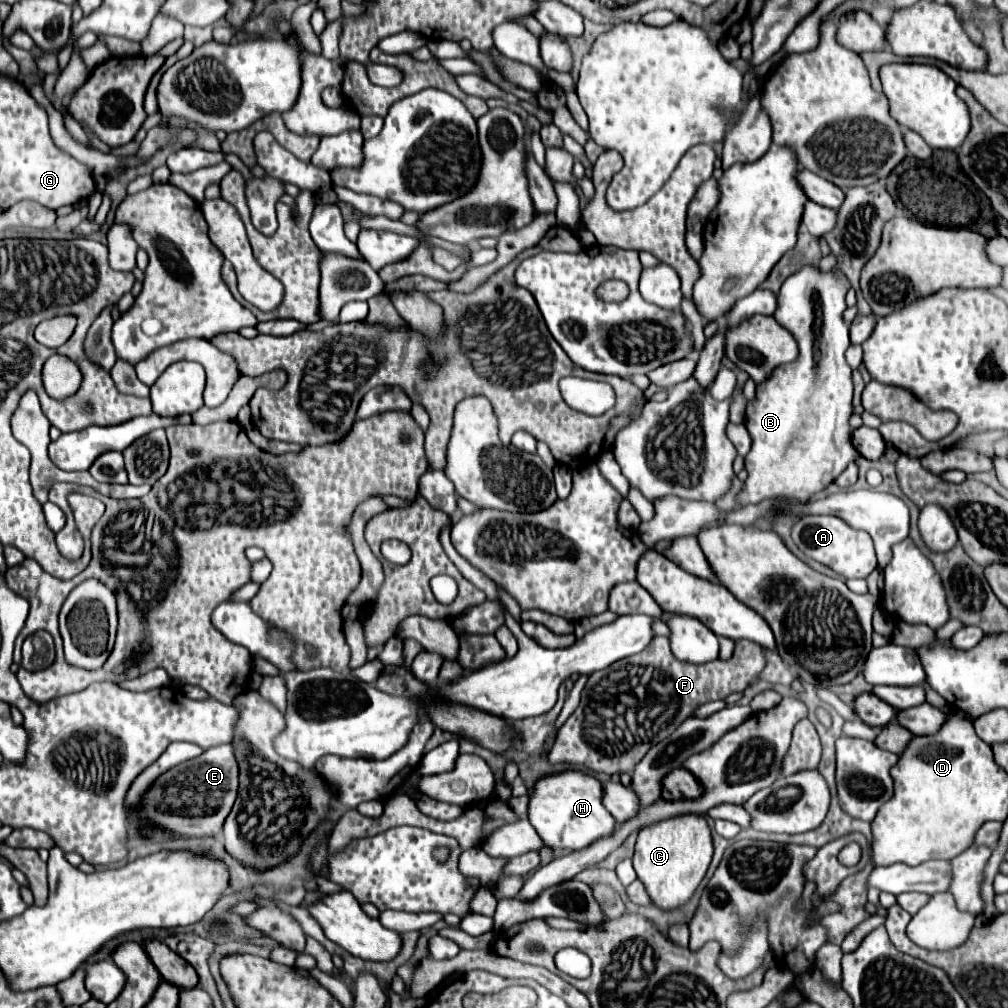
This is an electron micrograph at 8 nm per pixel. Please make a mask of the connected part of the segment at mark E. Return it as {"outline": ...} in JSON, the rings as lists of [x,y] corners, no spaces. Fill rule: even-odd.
{"outline":[[[221,744],[205,750],[201,756],[183,762],[155,780],[141,802],[137,816],[153,820],[157,826],[185,838],[211,836],[219,838],[225,818],[229,816],[239,788],[239,768],[233,744]]]}

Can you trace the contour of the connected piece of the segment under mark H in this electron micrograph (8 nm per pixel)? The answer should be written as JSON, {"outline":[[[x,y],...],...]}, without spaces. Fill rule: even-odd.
{"outline":[[[573,770],[541,778],[535,784],[535,792],[529,800],[529,822],[555,852],[583,850],[595,840],[611,836],[619,826],[619,822],[603,806],[603,784],[589,774]]]}

